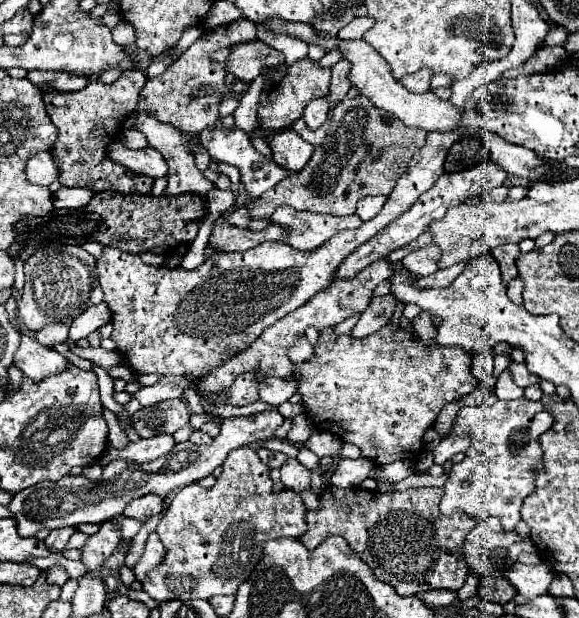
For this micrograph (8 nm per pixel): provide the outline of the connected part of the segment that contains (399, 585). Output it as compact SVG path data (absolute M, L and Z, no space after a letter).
M327 485L323 493L319 495L319 507L315 511L307 511L307 533L299 539L307 549L315 549L323 539L331 535L343 537L349 547L355 551L355 555L369 565L373 575L389 583L397 595L401 597L413 597L421 595L431 589L449 589L459 591L467 579L467 569L463 561L463 541L465 535L477 525L471 521L471 517L465 515L453 515L445 517L439 511L439 501L443 497L441 487L419 487L419 489L405 489L405 491L393 491L393 493L379 493L379 491L367 491L361 487L355 489L339 489Z

